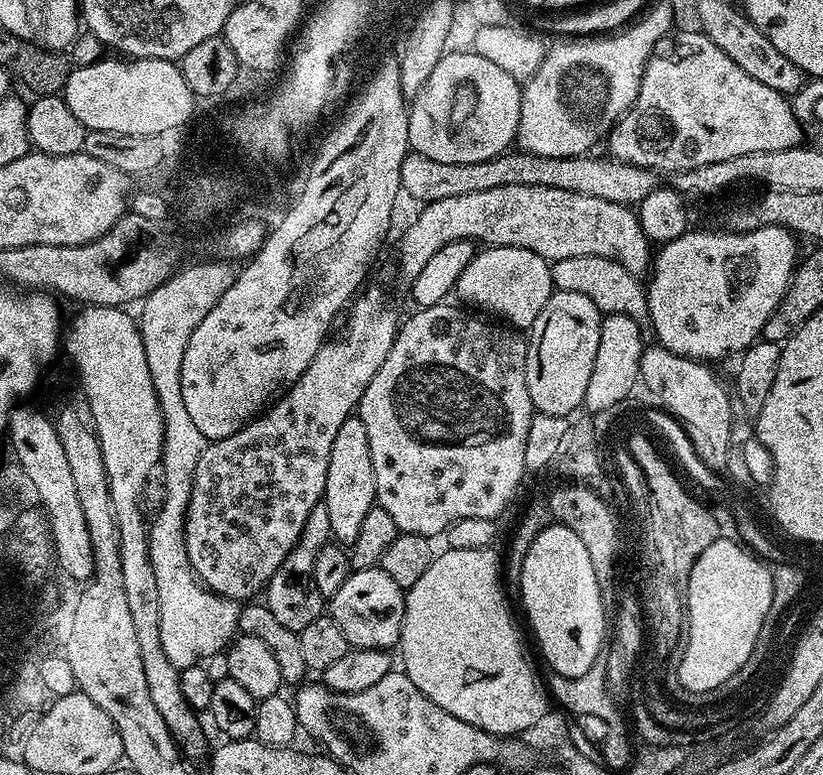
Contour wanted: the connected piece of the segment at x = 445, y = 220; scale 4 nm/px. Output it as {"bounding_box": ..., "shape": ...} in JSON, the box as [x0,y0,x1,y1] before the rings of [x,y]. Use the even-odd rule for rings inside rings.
{"bounding_box":[400,186,654,282],"shape":[[[494,186],[494,190],[458,194],[458,198],[438,198],[438,202],[424,204],[421,209],[416,221],[400,236],[400,276],[404,282],[418,278],[426,262],[430,262],[442,246],[453,244],[456,240],[481,240],[480,244],[484,246],[522,247],[549,262],[597,255],[598,258],[614,259],[635,274],[647,273],[654,256],[650,241],[640,225],[639,215],[629,205],[606,202],[606,198],[594,198],[590,194],[554,190],[550,186]]]}

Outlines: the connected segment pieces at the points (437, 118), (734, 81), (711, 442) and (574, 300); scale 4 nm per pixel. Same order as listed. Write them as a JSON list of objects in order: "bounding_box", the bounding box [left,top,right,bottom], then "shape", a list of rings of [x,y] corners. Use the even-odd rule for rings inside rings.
[{"bounding_box":[408,50,521,162],"shape":[[[465,50],[465,52],[449,51],[440,59],[438,66],[434,66],[434,74],[430,74],[430,78],[426,78],[426,86],[422,86],[422,90],[411,101],[408,110],[408,143],[411,151],[422,154],[426,158],[434,158],[434,162],[486,162],[490,158],[500,155],[501,152],[509,151],[516,140],[516,131],[520,121],[521,91],[521,85],[517,83],[517,80],[506,70],[494,66],[494,62],[490,62],[490,59],[482,58],[471,50]]]},{"bounding_box":[606,30,806,174],"shape":[[[680,30],[671,37],[671,40],[672,48],[666,49],[664,53],[661,51],[659,54],[654,54],[648,59],[648,64],[642,74],[638,98],[630,106],[627,114],[608,133],[606,137],[606,145],[608,144],[607,155],[611,159],[622,160],[625,164],[633,164],[639,168],[648,168],[651,172],[657,174],[663,174],[663,172],[679,174],[694,170],[698,166],[710,166],[714,162],[726,162],[726,158],[738,158],[738,154],[754,154],[755,152],[795,148],[803,141],[800,139],[806,136],[806,132],[801,125],[800,119],[796,117],[796,111],[792,108],[789,97],[778,94],[778,90],[770,90],[770,86],[765,86],[763,82],[757,82],[756,79],[750,78],[750,74],[746,74],[746,70],[742,70],[742,66],[738,66],[738,62],[726,58],[726,54],[722,54],[722,50],[718,50],[718,46],[714,46],[714,42],[710,42],[710,38],[705,36],[703,31],[688,33]]]},{"bounding_box":[640,346,734,470],"shape":[[[648,346],[642,354],[640,380],[649,387],[650,391],[655,389],[660,394],[659,403],[683,424],[685,434],[690,438],[698,458],[702,458],[704,465],[713,470],[721,470],[720,468],[727,466],[728,455],[732,452],[732,404],[734,408],[734,400],[729,389],[727,392],[723,382],[708,368],[711,367],[699,360],[679,356],[659,346],[653,346],[653,348]]]},{"bounding_box":[526,291,602,417],"shape":[[[553,291],[527,333],[526,390],[530,390],[530,402],[536,412],[571,417],[583,405],[586,385],[590,382],[590,370],[594,370],[594,357],[598,354],[598,334],[602,313],[582,293]]]}]

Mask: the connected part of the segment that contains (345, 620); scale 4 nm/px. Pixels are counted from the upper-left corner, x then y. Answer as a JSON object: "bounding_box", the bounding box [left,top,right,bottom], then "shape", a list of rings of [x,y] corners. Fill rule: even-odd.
{"bounding_box":[330,566,405,650],"shape":[[[378,566],[357,572],[353,571],[346,578],[346,582],[342,582],[342,590],[338,590],[338,594],[330,597],[330,615],[334,618],[334,622],[338,622],[338,626],[342,626],[342,634],[346,634],[352,648],[392,650],[400,642],[405,595],[405,589],[400,588],[398,582],[394,582],[394,578],[390,578],[390,574],[386,574]]]}

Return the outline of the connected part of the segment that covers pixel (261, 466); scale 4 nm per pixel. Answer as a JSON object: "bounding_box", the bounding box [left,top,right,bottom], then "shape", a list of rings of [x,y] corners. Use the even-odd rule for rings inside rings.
{"bounding_box":[184,287,398,602],"shape":[[[365,287],[351,301],[350,311],[347,313],[347,316],[349,315],[348,329],[345,330],[344,337],[341,340],[332,338],[323,344],[312,365],[302,374],[302,378],[298,378],[298,382],[293,384],[283,396],[279,397],[263,415],[245,424],[232,436],[209,443],[207,450],[202,454],[202,458],[198,458],[198,470],[194,474],[192,497],[188,499],[188,513],[184,518],[184,541],[186,542],[186,554],[190,558],[190,566],[194,570],[197,580],[211,592],[217,592],[219,596],[241,602],[248,602],[259,597],[256,595],[259,592],[261,595],[267,589],[273,574],[301,543],[302,537],[300,535],[303,534],[304,527],[307,526],[308,519],[312,516],[312,511],[318,508],[318,505],[324,499],[326,470],[330,470],[330,446],[334,446],[334,437],[337,436],[339,428],[342,427],[342,422],[346,422],[346,418],[357,411],[366,386],[372,381],[374,374],[378,374],[382,362],[386,362],[386,354],[390,354],[390,346],[394,346],[396,341],[398,319],[396,320],[395,310],[388,305],[388,300],[384,297],[382,289],[367,288]]]}

